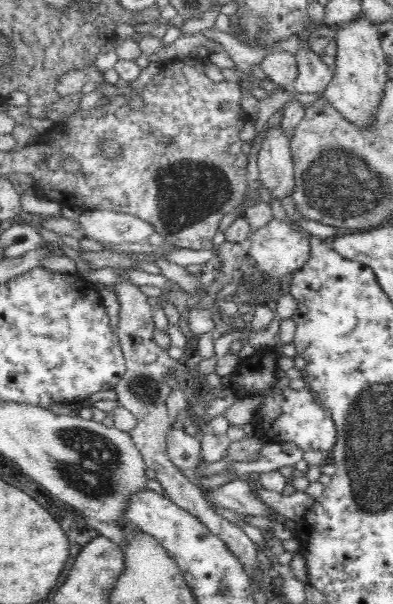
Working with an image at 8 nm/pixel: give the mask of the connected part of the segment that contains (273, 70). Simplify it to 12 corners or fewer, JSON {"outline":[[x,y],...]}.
{"outline":[[270,52],[260,67],[287,88],[298,74],[292,52]]}

